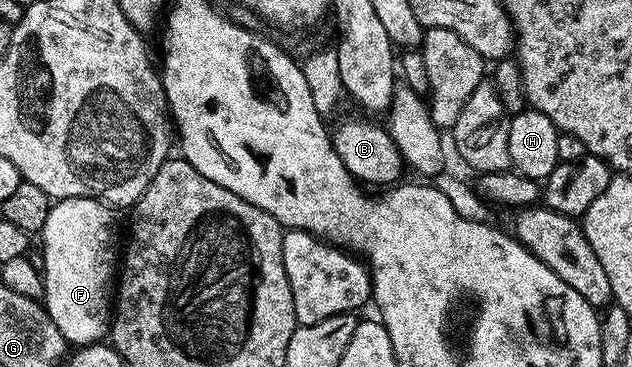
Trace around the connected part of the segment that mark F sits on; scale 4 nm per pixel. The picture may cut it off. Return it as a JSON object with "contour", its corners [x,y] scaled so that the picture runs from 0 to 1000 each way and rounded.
{"contour":[[[100,537],[87,545],[70,597],[66,654],[66,782],[70,828],[82,880],[117,946],[153,943],[174,905],[177,872],[177,779],[184,766],[184,725],[190,711],[190,657],[180,649],[182,572],[152,537]]]}

